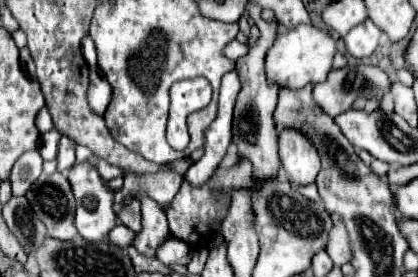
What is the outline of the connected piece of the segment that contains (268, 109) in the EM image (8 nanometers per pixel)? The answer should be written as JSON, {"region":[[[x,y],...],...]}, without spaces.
{"region":[[[255,20],[259,28],[259,38],[249,46],[247,56],[237,60],[237,74],[241,80],[241,90],[237,94],[235,112],[233,112],[233,140],[239,146],[239,156],[249,158],[253,162],[253,170],[257,178],[271,178],[279,172],[279,156],[277,156],[277,132],[273,126],[273,110],[277,106],[277,84],[271,84],[265,74],[265,54],[269,46],[273,46],[279,34],[279,22],[273,20]]]}

